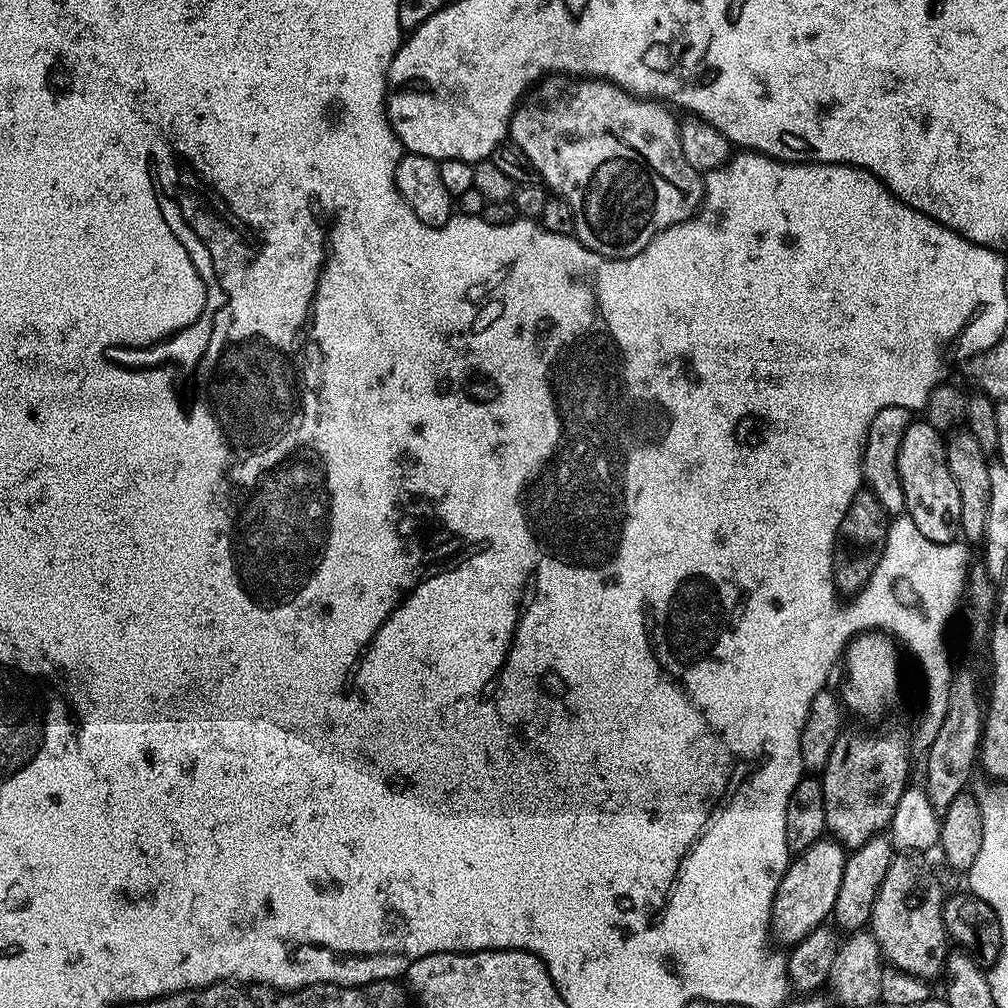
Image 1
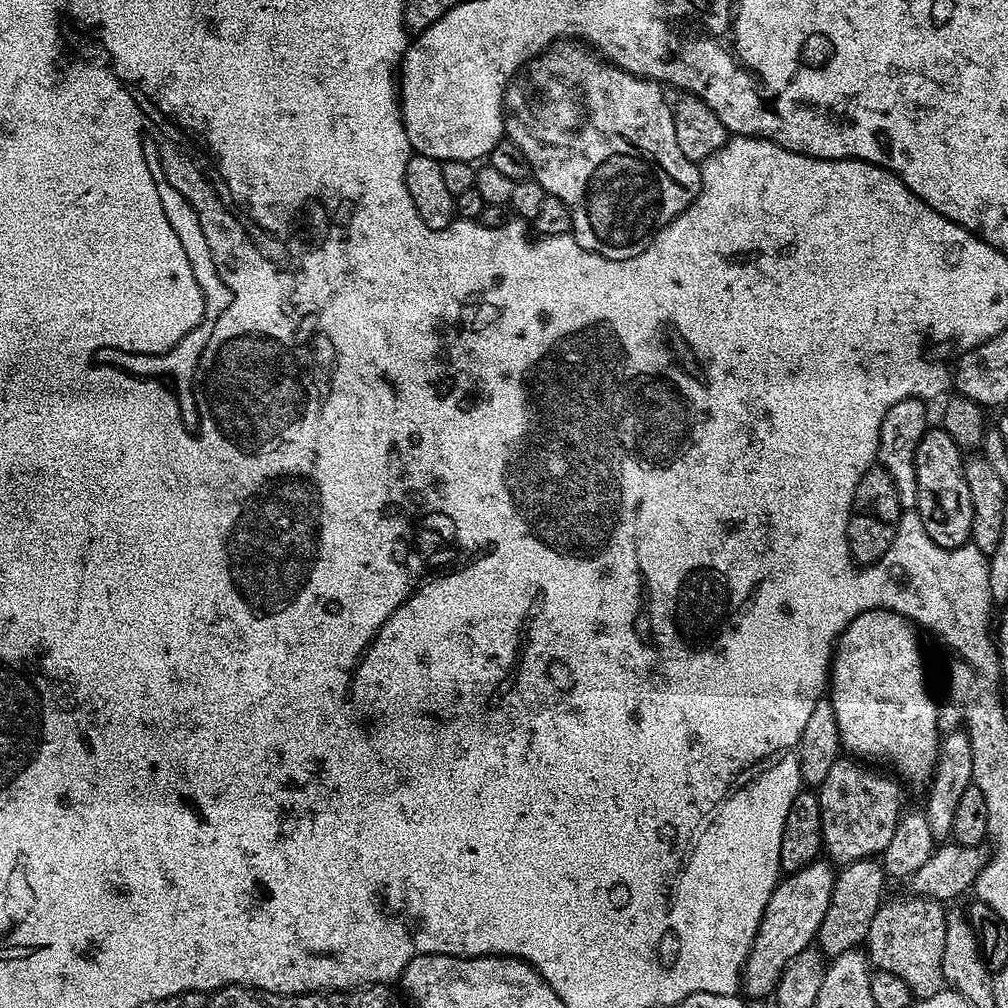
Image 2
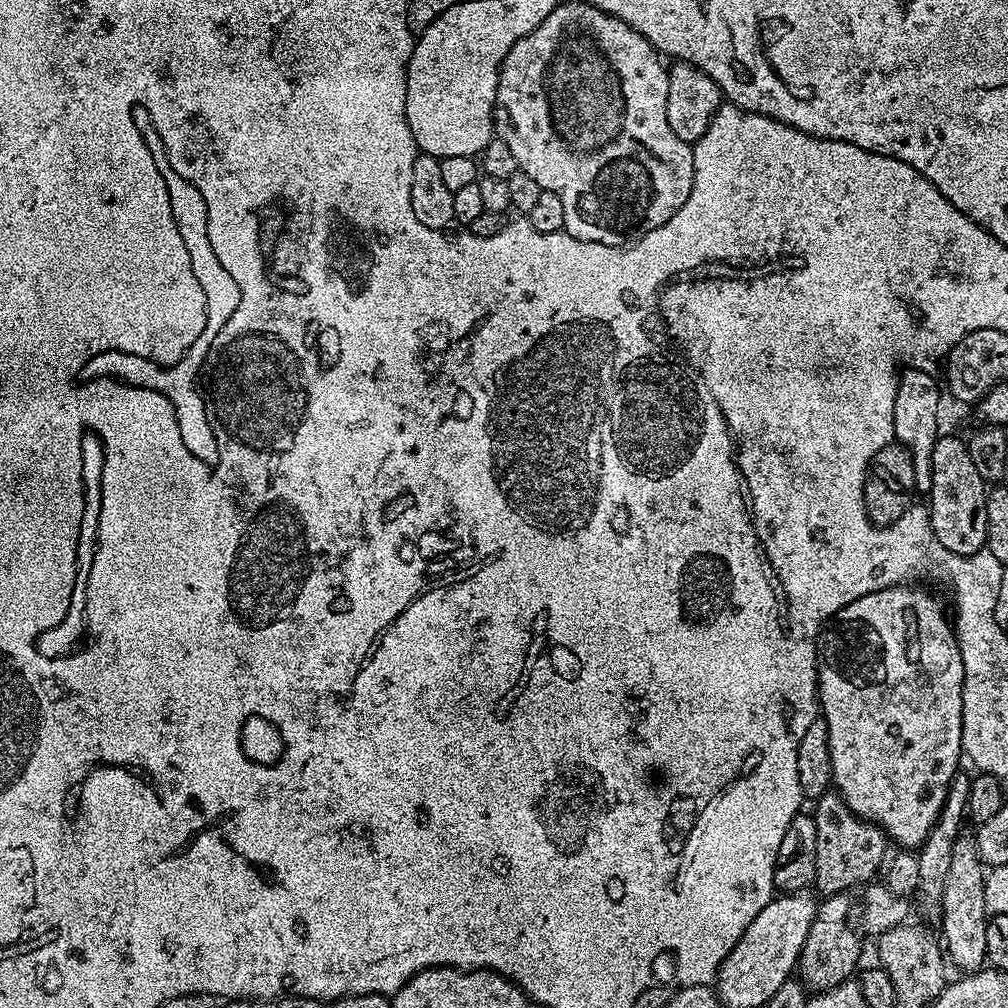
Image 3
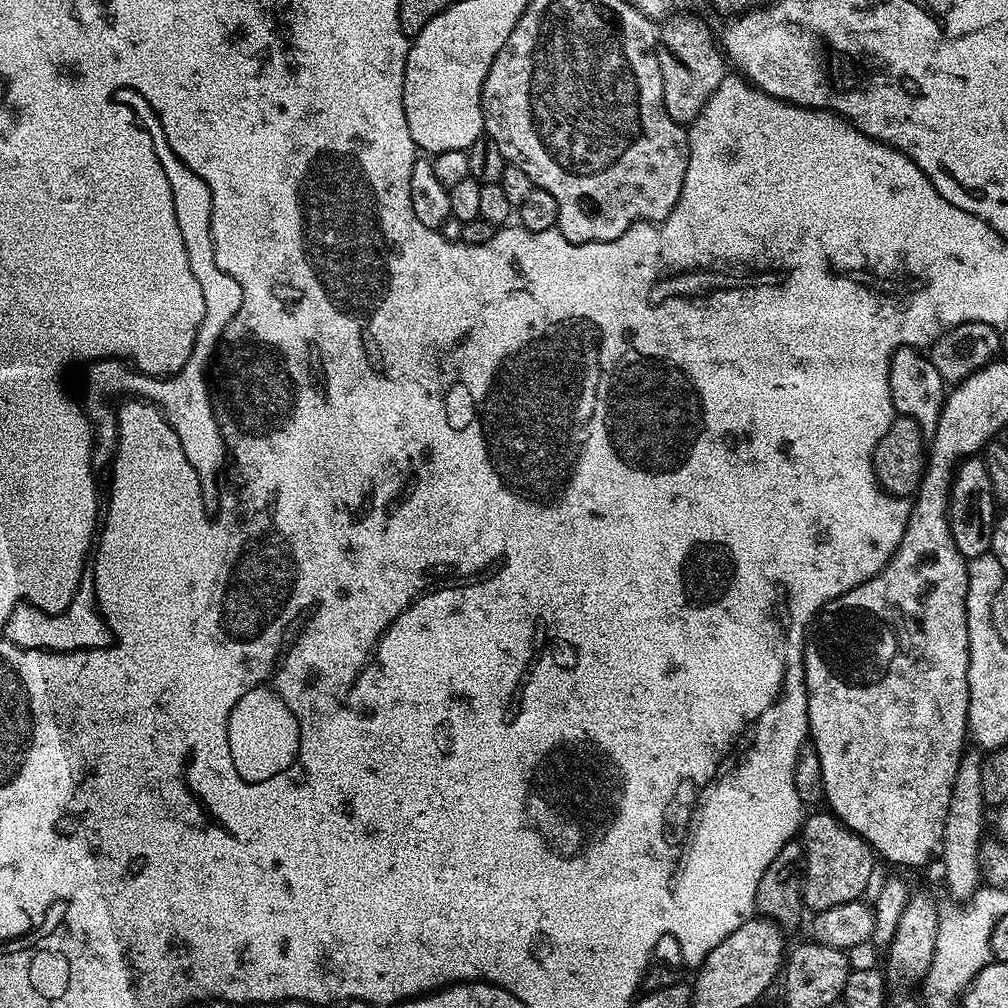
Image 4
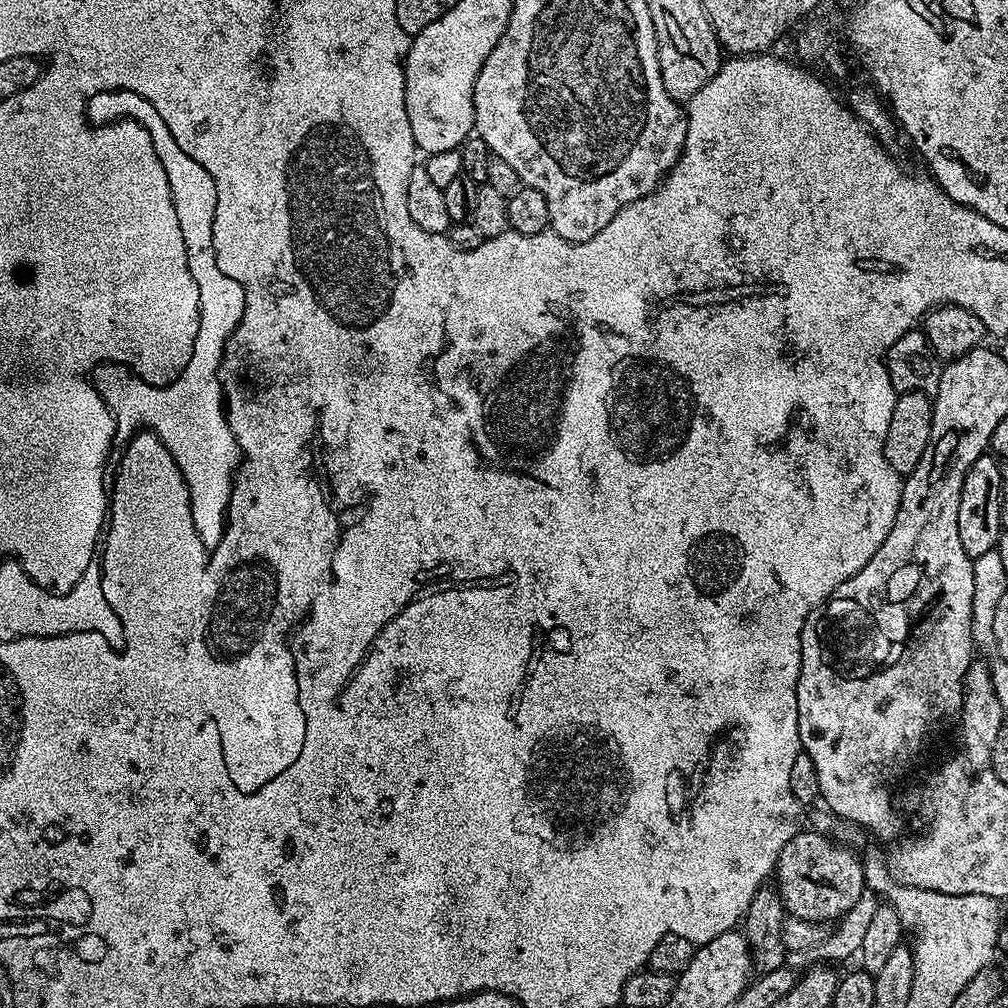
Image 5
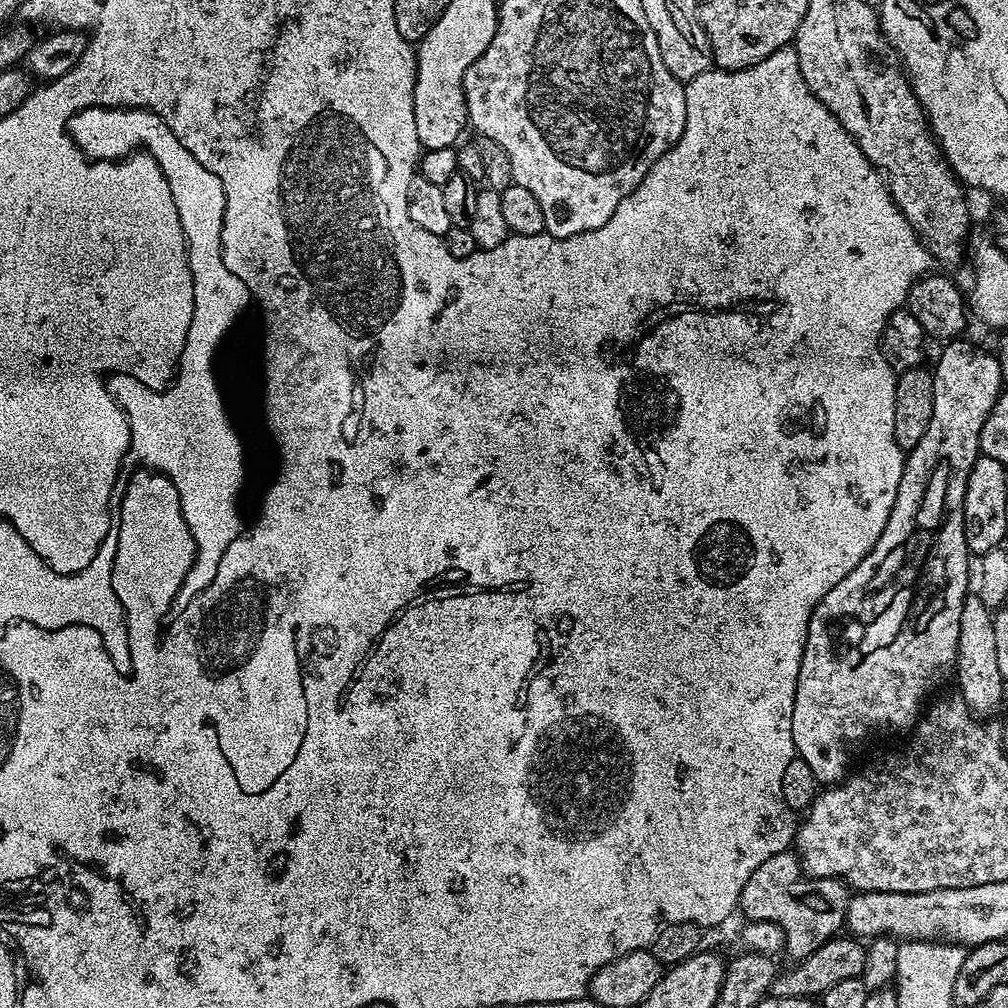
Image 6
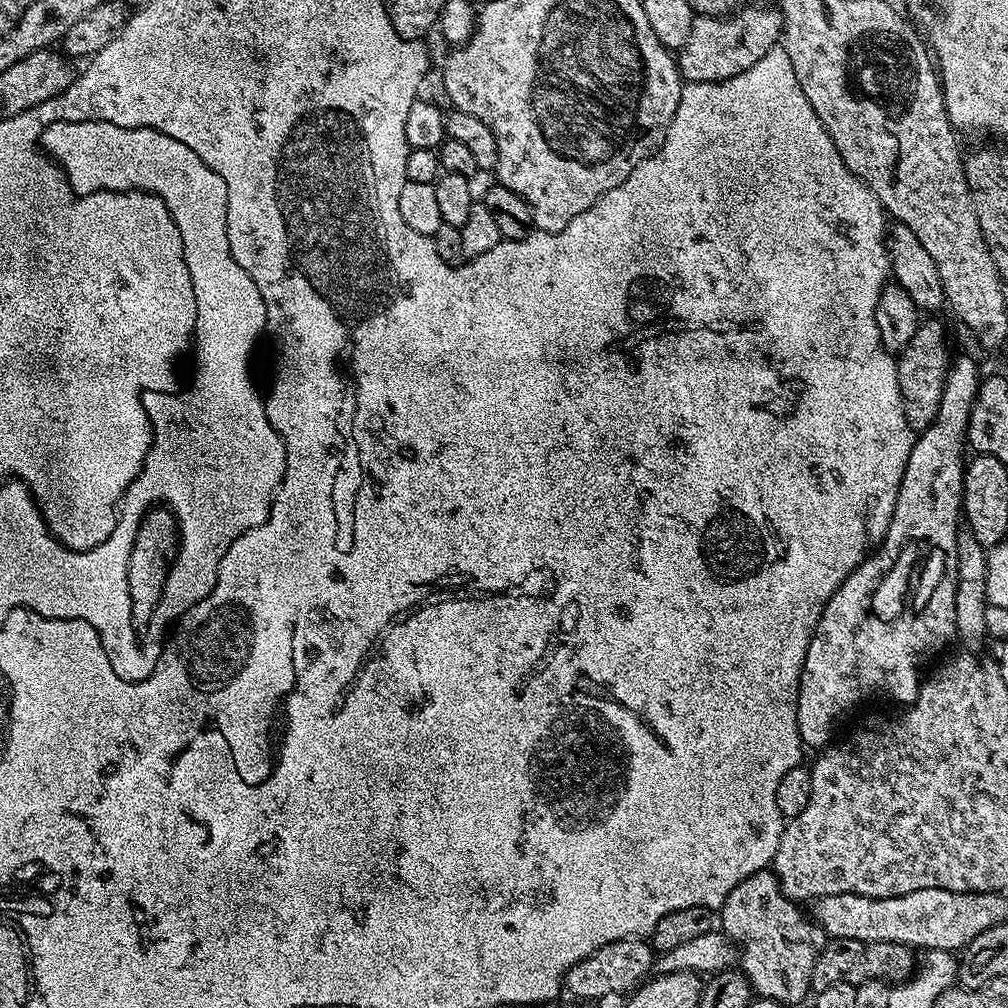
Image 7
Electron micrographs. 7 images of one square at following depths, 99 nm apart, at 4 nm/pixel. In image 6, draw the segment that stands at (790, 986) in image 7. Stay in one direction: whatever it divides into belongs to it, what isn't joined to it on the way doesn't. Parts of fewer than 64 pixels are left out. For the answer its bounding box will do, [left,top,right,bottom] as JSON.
[739,850,850,961]

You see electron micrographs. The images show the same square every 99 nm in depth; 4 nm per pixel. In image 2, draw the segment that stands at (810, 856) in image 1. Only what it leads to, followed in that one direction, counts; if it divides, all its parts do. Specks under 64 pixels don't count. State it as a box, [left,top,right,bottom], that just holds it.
[742,858,835,997]

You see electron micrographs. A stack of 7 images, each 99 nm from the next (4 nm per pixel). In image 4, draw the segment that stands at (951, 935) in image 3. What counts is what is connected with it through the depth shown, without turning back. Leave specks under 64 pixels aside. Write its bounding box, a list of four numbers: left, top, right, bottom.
[939,750,986,902]

